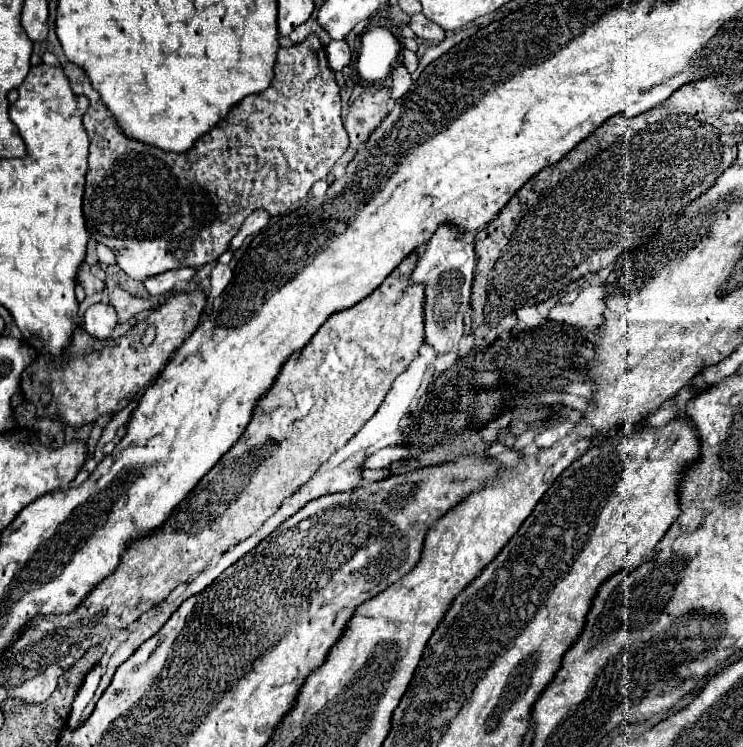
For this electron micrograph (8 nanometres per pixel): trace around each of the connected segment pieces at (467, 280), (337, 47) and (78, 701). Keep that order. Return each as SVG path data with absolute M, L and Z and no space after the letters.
M440 227L432 235L426 253L410 275L410 283L424 285L424 343L438 353L458 353L464 335L464 315L470 303L470 287L474 277L474 245L472 235L460 235L454 227Z
M330 41L330 45L326 47L326 57L328 57L330 69L336 73L336 71L342 71L350 63L352 53L346 41Z
M96 665L88 675L86 675L86 681L82 685L82 689L78 691L78 697L74 699L72 703L72 713L70 713L70 721L68 721L68 727L76 729L80 725L80 717L82 717L82 711L84 707L88 705L94 692L96 691L98 684L101 679L101 668L100 665Z

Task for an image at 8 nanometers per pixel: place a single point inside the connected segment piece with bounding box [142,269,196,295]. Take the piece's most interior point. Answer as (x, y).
(159, 284)

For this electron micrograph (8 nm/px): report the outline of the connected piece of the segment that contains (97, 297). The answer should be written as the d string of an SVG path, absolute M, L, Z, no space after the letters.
M100 292L100 293L96 293L92 296L86 297L79 305L79 312L78 312L78 316L79 316L79 324L82 323L83 321L83 314L85 313L86 309L88 309L88 307L90 307L90 305L93 305L95 303L99 303L102 302L105 298L105 292Z

